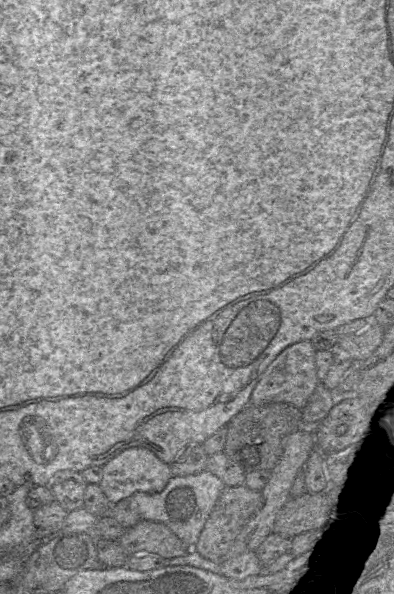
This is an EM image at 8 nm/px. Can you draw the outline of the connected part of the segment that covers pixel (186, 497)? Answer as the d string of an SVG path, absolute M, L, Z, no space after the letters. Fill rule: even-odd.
M204 470L196 475L172 476L165 488L154 494L135 492L130 501L141 520L165 524L189 549L193 549L200 533L226 485L213 473Z

